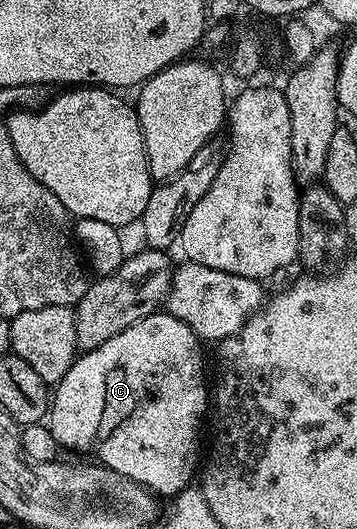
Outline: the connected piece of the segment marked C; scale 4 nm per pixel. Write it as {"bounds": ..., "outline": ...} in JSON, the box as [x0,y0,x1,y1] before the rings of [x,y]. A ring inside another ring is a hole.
{"bounds":[48,309,208,497],"outline":[[[159,309],[116,337],[108,337],[104,345],[81,352],[52,391],[48,426],[59,448],[95,455],[101,466],[143,484],[155,496],[177,497],[191,486],[190,478],[195,478],[200,467],[198,422],[208,411],[208,375],[206,379],[201,346],[198,335],[184,321]]]}

